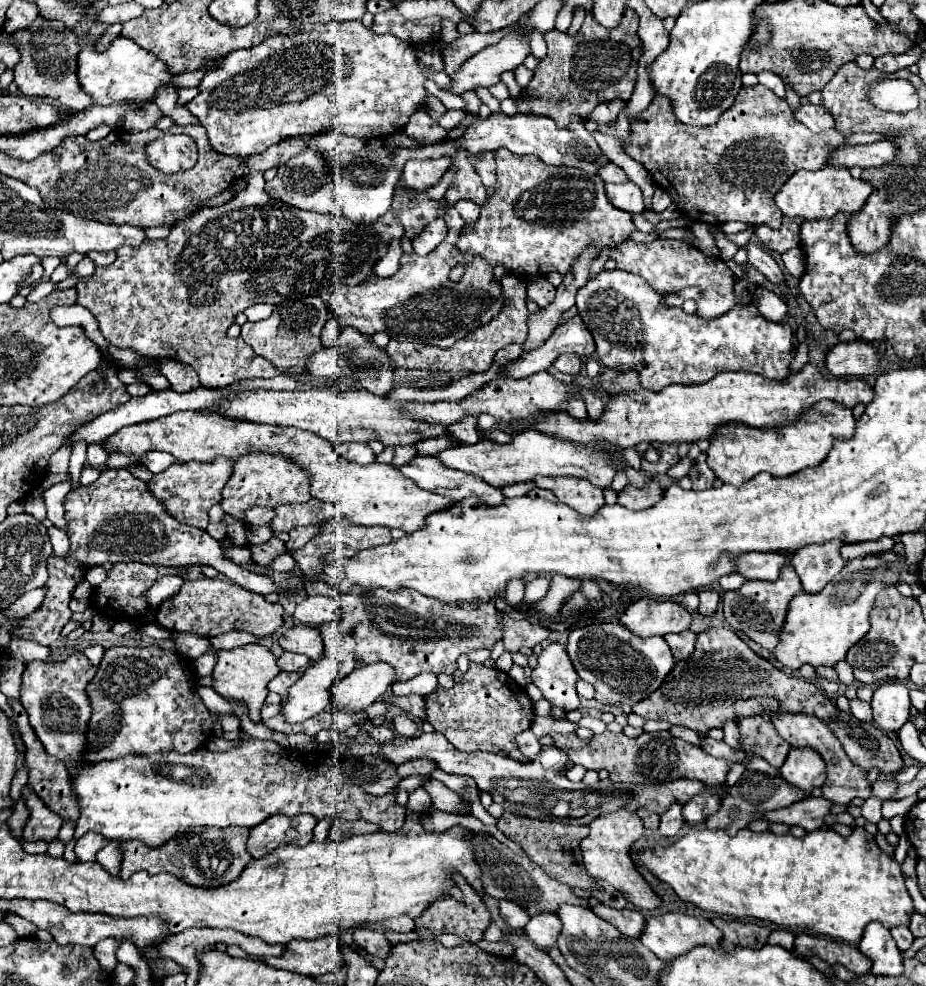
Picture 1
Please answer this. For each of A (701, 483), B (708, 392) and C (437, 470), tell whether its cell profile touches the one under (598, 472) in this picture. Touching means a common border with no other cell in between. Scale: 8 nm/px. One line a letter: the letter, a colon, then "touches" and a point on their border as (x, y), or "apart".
A: apart
B: touches (564, 439)
C: touches (468, 473)

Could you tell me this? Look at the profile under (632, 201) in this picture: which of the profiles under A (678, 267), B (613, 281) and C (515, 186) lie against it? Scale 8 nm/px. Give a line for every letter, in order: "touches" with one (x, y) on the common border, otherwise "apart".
A: apart
B: apart
C: touches (612, 203)

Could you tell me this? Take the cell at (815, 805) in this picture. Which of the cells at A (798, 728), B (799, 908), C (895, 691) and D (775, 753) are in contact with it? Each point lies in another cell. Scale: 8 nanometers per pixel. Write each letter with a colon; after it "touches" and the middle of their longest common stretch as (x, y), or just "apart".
A: touches (828, 800)
B: touches (816, 829)
C: apart
D: apart

